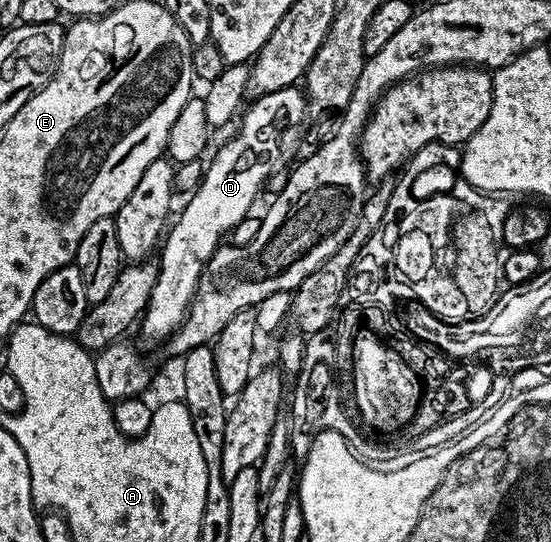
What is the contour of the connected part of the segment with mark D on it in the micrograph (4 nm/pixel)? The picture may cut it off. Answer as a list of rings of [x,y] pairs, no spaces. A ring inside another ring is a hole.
[[[298,86],[286,87],[277,93],[262,95],[252,103],[255,104],[251,109],[244,112],[239,132],[216,153],[212,163],[206,164],[203,184],[186,200],[187,208],[170,226],[163,247],[165,251],[159,260],[159,277],[147,302],[147,310],[141,316],[141,328],[147,339],[162,342],[175,334],[187,317],[199,279],[215,250],[232,228],[252,214],[251,206],[259,190],[266,188],[271,176],[280,170],[279,162],[294,160],[300,154],[299,142],[303,139],[303,122],[309,108],[306,94]]]

